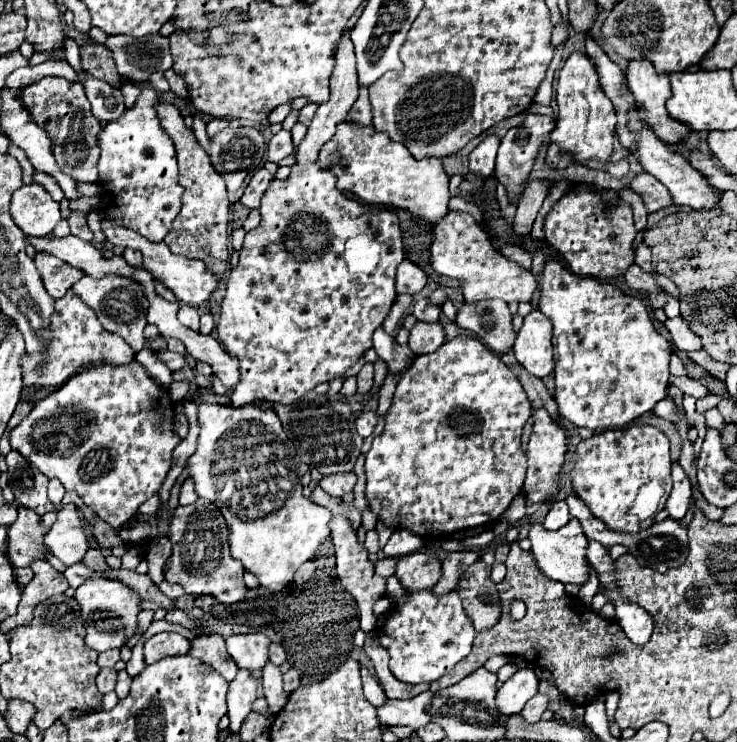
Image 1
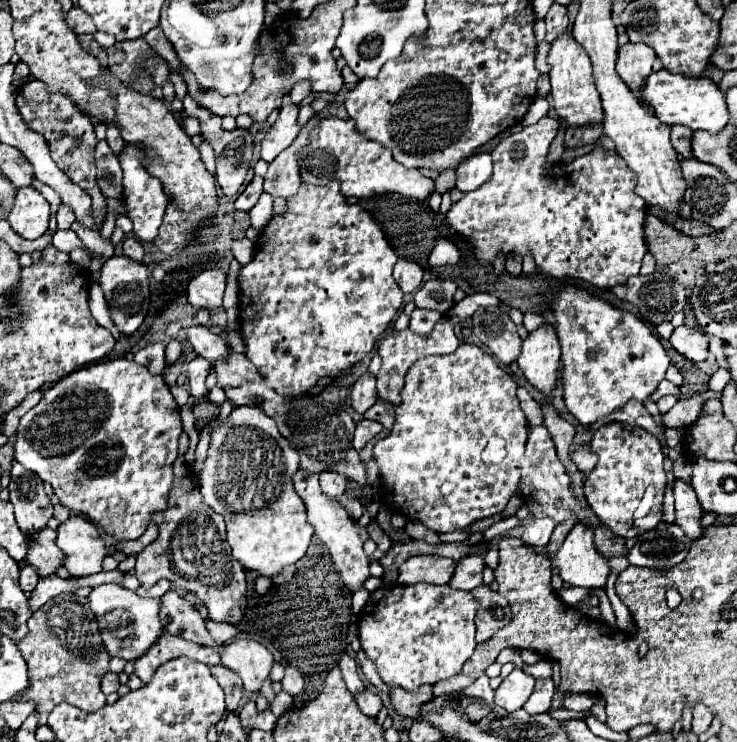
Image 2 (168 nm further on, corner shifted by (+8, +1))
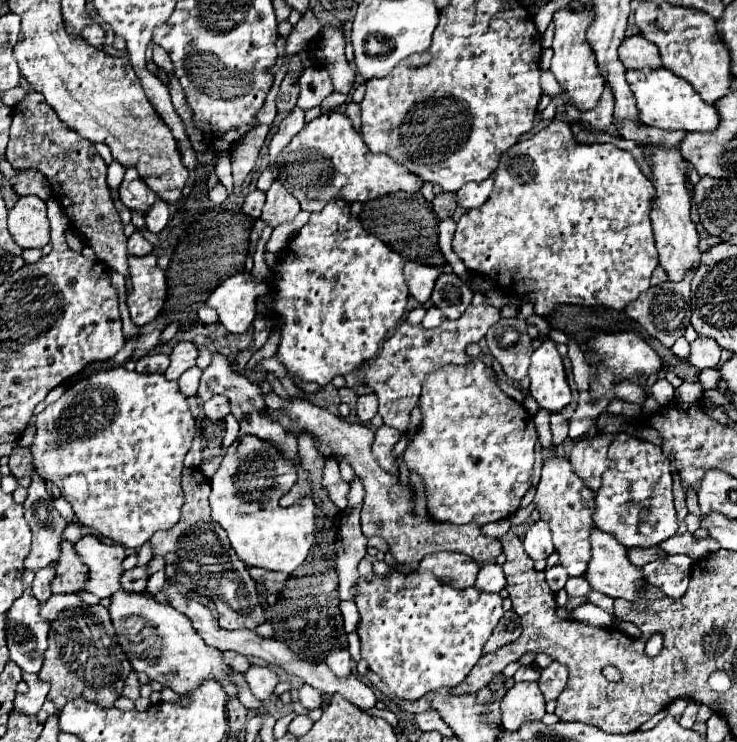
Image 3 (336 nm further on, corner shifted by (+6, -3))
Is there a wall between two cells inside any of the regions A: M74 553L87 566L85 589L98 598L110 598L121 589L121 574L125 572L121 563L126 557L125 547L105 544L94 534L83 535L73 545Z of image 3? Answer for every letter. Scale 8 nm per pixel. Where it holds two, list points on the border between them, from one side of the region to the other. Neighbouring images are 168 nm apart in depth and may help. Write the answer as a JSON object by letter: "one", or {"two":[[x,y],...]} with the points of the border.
{"A":"one"}

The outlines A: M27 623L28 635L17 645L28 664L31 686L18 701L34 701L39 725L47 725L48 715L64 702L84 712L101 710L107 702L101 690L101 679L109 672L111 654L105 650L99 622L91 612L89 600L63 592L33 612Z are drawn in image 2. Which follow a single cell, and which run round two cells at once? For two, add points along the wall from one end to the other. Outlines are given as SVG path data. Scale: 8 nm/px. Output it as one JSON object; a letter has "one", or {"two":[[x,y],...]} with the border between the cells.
{"A":"one"}

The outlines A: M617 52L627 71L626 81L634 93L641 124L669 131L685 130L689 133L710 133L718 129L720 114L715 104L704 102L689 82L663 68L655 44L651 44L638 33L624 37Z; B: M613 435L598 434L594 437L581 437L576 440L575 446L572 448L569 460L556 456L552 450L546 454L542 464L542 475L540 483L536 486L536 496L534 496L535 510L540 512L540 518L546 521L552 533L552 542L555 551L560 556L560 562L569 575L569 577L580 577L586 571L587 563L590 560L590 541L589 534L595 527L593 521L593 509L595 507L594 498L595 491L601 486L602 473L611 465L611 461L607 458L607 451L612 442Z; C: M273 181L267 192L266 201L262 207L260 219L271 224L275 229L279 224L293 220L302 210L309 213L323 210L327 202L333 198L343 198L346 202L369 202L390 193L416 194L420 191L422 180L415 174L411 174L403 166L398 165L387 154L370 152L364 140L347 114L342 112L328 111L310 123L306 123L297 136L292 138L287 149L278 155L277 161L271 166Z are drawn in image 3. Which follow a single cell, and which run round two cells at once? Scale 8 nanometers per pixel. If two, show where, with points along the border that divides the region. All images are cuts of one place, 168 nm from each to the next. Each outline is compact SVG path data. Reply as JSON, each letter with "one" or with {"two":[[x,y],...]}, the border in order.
{"A":{"two":[[661,67],[643,69],[626,70]]},"B":{"two":[[569,460],[571,468],[594,491]]},"C":{"two":[[273,179],[276,178],[289,191],[301,208]]}}

